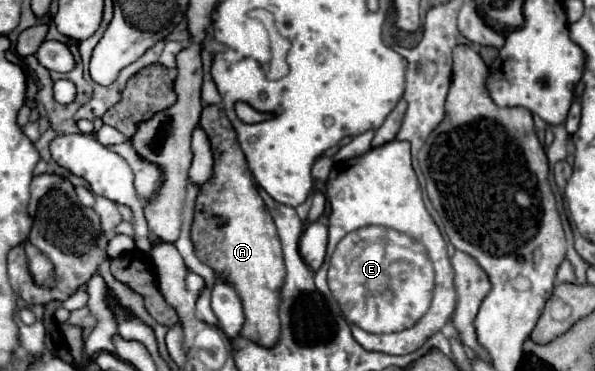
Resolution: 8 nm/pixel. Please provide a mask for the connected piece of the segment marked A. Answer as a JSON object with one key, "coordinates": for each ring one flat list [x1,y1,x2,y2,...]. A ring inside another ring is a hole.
{"coordinates":[[219,106,205,108,205,132,211,142,215,168,211,180,201,184,195,200,195,214,191,224,191,240,197,258,209,264,217,278,235,288,243,302,245,326,241,336,263,346,273,346,279,336,279,288,283,284,285,266,277,230,265,202,257,192,253,174,239,148,237,134]]}

